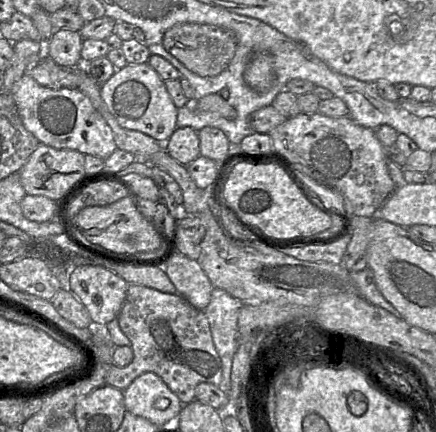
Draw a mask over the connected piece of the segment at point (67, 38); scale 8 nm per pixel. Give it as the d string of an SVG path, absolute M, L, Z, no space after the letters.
M55 29L50 39L44 43L45 55L60 66L82 64L82 40L79 31Z

